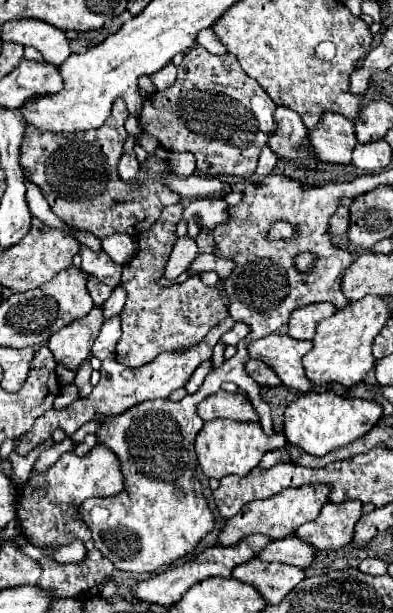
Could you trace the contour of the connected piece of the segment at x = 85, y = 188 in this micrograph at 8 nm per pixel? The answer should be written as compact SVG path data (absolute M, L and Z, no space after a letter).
M123 100L113 104L111 116L101 128L87 132L65 132L51 134L37 128L25 128L21 144L21 166L25 176L41 186L51 210L77 230L87 230L97 238L107 238L111 234L137 236L151 228L151 224L161 216L165 206L177 204L179 194L165 188L159 174L171 172L169 164L151 156L147 168L139 172L139 180L123 182L117 176L117 162L121 156L121 146L127 140L125 120L129 118Z

